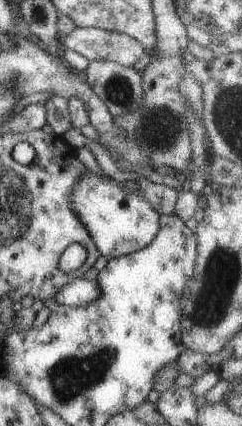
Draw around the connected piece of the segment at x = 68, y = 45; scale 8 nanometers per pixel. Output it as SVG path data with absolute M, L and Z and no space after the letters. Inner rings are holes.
M91 27L60 34L60 42L62 49L75 50L87 60L113 61L126 67L133 67L146 54L143 44L132 36Z

